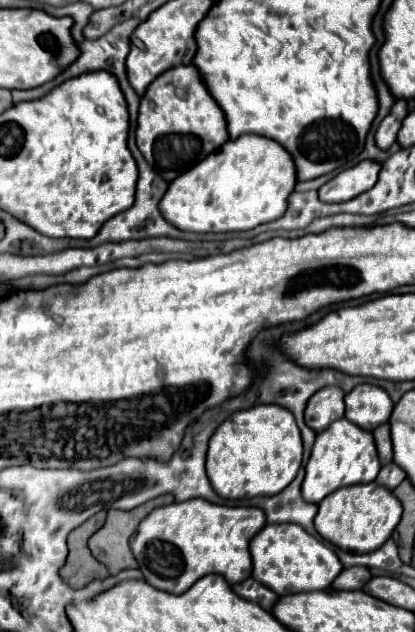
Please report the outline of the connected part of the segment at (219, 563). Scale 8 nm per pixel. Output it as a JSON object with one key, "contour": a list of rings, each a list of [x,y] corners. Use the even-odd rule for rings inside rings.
{"contour":[[[186,500],[156,508],[142,520],[130,548],[144,580],[158,590],[184,594],[196,580],[214,572],[230,584],[252,576],[250,542],[266,526],[266,514],[254,506],[220,506],[208,500]]]}

